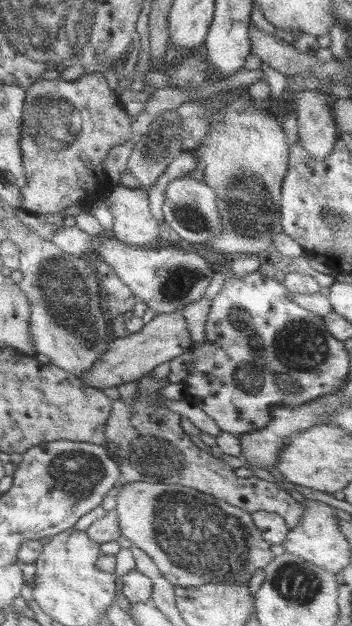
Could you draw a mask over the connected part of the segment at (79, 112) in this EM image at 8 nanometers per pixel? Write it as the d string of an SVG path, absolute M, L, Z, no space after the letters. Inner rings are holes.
M103 72L88 73L79 80L65 80L61 78L59 80L39 79L37 82L34 82L33 86L28 89L28 98L25 102L24 125L22 126L22 147L25 166L29 175L29 184L23 191L24 197L22 201L24 206L21 209L27 209L35 215L61 214L61 212L65 212L65 208L77 204L79 200L85 200L87 192L89 192L89 196L102 196L102 200L105 200L106 194L111 192L111 182L109 182L109 178L107 178L107 174L103 170L103 160L105 160L107 152L113 148L113 144L123 144L130 138L131 120L129 120L129 115L126 110L123 110L123 106L119 104L117 96L109 90Z

